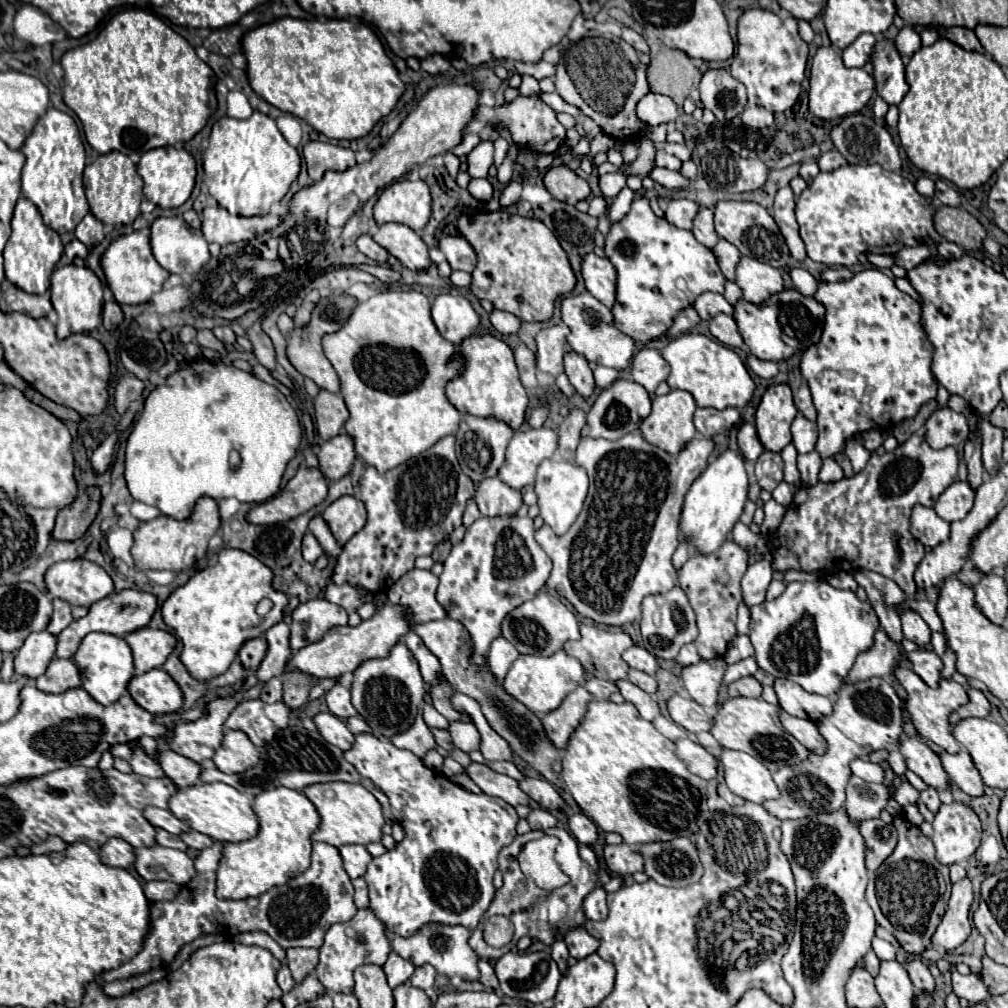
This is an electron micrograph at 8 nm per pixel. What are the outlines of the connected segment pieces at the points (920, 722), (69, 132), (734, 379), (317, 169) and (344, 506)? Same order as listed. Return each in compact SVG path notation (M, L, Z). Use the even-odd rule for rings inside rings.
M899 668L899 672L895 672L895 678L903 684L903 688L905 688L907 694L909 694L907 710L909 710L909 714L911 714L911 720L913 720L917 732L919 732L923 738L927 738L927 740L931 740L933 744L937 744L939 748L943 748L945 752L957 754L957 752L959 752L959 742L957 742L957 740L953 738L953 734L951 734L949 714L951 714L953 710L957 710L959 706L963 706L963 704L969 702L965 688L963 688L961 684L957 684L955 680L945 678L945 680L939 682L939 688L933 690L933 688L929 688L911 668Z
M49 108L33 132L27 136L21 150L27 156L27 162L23 166L23 196L39 208L43 222L57 234L75 230L85 214L89 214L89 204L83 188L87 154L75 120L57 108Z
M681 334L673 338L663 350L663 358L671 366L671 374L667 378L667 384L671 388L687 390L693 394L697 406L709 406L715 410L725 410L725 408L743 408L755 390L755 382L749 376L747 366L743 364L741 356L725 346L717 344L715 340L703 336L703 334Z
M309 142L303 148L303 156L307 162L307 172L313 180L321 180L325 172L335 170L343 172L355 166L355 152L329 144L329 142Z
M341 496L323 512L323 520L331 528L333 538L337 538L337 544L345 546L365 526L365 506L355 496Z

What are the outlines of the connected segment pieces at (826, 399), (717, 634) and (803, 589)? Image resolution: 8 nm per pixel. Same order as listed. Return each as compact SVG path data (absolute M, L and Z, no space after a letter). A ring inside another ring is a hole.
M865 268L861 272L857 272L851 280L847 282L819 282L817 286L817 292L815 292L815 300L819 300L827 314L825 314L825 326L823 326L823 336L821 336L821 342L807 348L803 352L803 358L801 358L801 374L803 378L807 380L809 388L811 388L811 394L813 394L813 404L817 408L817 426L819 426L819 440L815 444L815 450L819 452L821 458L833 458L835 454L843 454L845 452L845 442L847 440L853 440L857 434L861 432L867 432L867 430L889 430L893 424L901 422L901 420L907 420L907 418L913 418L919 408L929 402L929 400L935 400L937 396L937 380L933 378L933 372L931 372L931 360L933 360L933 344L927 340L927 334L925 334L925 328L921 324L921 306L917 300L913 300L909 294L901 292L895 282L885 276L881 270L877 268Z
M729 538L713 554L701 556L699 552L695 552L679 570L679 584L687 594L689 604L697 616L699 636L695 640L695 646L703 660L721 658L723 652L727 650L727 644L737 636L735 620L737 620L737 606L741 604L739 580L747 570L747 560L749 554Z
M825 580L815 582L789 582L787 590L771 600L761 602L751 608L751 644L755 648L757 666L769 672L775 678L791 680L799 684L803 690L819 696L835 696L843 684L843 676L851 670L857 654L867 652L873 646L875 632L879 630L879 620L871 608L871 604L859 600L855 592L837 590Z

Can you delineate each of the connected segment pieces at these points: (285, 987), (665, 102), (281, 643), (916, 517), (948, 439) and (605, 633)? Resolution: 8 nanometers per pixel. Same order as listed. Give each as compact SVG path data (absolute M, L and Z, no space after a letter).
M283 966L283 968L279 970L279 974L277 974L277 982L279 982L279 986L281 986L283 992L289 992L289 990L295 986L295 982L293 982L291 972L289 972L287 966Z
M649 92L639 104L637 104L637 116L647 122L649 126L669 124L679 116L679 106L663 94Z
M285 622L275 624L265 632L265 640L269 642L267 656L261 662L257 670L259 682L267 682L273 676L281 676L287 668L287 662L291 658L291 648L289 648L289 626Z
M917 504L911 514L911 534L923 546L935 548L949 540L949 522L939 518L933 508Z
M941 408L935 410L929 420L925 422L927 428L927 442L933 448L947 448L947 446L957 446L967 440L969 436L969 424L967 416L953 412L951 408Z
M581 624L581 640L567 642L565 652L581 660L583 668L603 680L623 680L627 678L627 662L621 654L633 646L627 632L611 632L595 624Z

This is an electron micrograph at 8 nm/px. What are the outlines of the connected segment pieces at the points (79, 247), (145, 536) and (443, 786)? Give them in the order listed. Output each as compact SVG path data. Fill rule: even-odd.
M71 240L71 242L65 246L65 256L67 256L69 260L73 260L73 258L85 260L85 258L87 258L87 246L85 246L83 242L79 242L79 240Z
M201 498L195 504L195 512L187 520L175 520L169 516L159 516L155 520L143 522L135 530L135 544L133 544L133 560L139 570L173 570L181 572L187 568L185 564L185 552L189 546L197 548L197 558L205 556L207 544L211 536L215 536L221 528L221 516L219 506L213 498Z
M359 734L353 748L345 752L345 756L361 776L367 776L377 788L385 792L395 820L407 832L393 850L373 858L367 866L365 882L369 884L371 910L387 924L391 932L405 938L413 936L417 930L431 922L447 926L461 924L469 930L475 930L495 896L493 874L497 870L497 854L517 836L515 826L519 816L515 808L505 800L487 794L473 794L457 786L445 774L427 768L415 754L395 748L385 736Z

